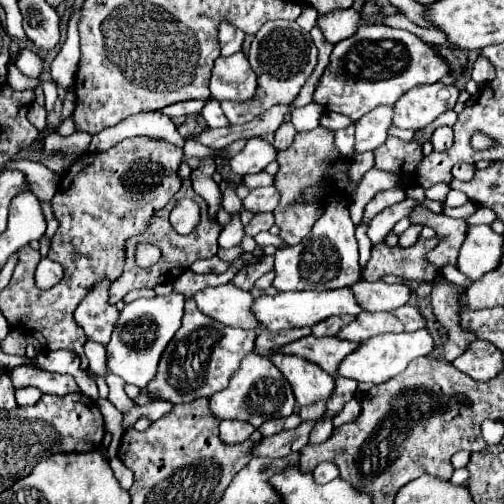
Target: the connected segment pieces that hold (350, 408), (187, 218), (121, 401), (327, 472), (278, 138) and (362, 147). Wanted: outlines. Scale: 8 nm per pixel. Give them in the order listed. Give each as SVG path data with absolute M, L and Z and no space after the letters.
M353 398L351 402L347 402L347 404L345 404L345 408L343 408L343 410L341 410L341 412L332 419L334 428L357 418L357 416L359 416L359 410L361 410L359 406L361 406L361 404L359 404L355 398Z
M183 198L171 210L171 226L179 234L189 234L199 222L199 204L193 198Z
M109 372L107 374L107 386L109 386L109 400L123 412L123 410L129 410L131 406L135 406L133 404L133 400L125 394L125 390L123 390L123 384L125 382L121 382L121 378L117 378L113 372Z
M319 462L317 468L313 470L313 476L315 476L315 480L319 484L327 484L327 482L339 478L339 468L335 464L331 464L331 462Z
M285 122L277 132L275 132L275 140L273 140L273 146L275 150L285 150L289 144L293 144L293 138L295 138L295 128L291 122Z
M379 106L377 110L371 110L355 124L355 152L361 154L367 150L379 148L387 138L387 128L391 126L393 108L391 106Z

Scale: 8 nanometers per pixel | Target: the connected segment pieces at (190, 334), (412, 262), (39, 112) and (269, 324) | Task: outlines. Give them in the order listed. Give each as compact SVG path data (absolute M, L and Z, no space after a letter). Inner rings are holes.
M237 258L231 262L229 270L223 274L195 274L191 270L185 270L175 282L173 290L185 294L185 314L183 314L183 326L177 330L173 340L167 344L157 376L149 382L147 394L151 400L167 400L173 404L181 402L193 402L197 398L207 398L219 390L223 390L229 384L229 378L237 370L239 362L253 352L257 334L253 330L243 328L231 328L225 326L213 318L207 318L197 310L197 304L191 300L191 296L207 286L219 286L233 280L233 276L249 266L249 262Z
M419 238L413 246L401 248L401 246L389 246L385 242L379 242L371 248L371 258L365 264L363 278L369 282L381 280L385 274L397 274L407 280L415 282L427 282L437 278L437 268L429 264L427 252L433 250L437 244L437 238L425 240Z
M33 102L27 116L29 116L29 122L31 122L35 128L39 128L39 130L45 128L45 124L47 124L45 116L47 116L47 114L45 114L45 108L43 108L43 106L39 106L37 102Z
M351 288L341 290L327 290L327 292L281 292L275 296L259 296L255 298L253 316L257 322L267 330L287 330L287 328L301 328L301 326L315 326L317 322L335 316L335 314L353 314L357 316L361 306L357 304Z

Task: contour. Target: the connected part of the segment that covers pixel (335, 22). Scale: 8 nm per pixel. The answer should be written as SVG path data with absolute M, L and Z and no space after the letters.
M349 8L349 10L329 12L327 16L319 18L317 24L319 24L325 40L331 44L337 44L337 42L355 34L359 20L361 20L361 16L353 8Z

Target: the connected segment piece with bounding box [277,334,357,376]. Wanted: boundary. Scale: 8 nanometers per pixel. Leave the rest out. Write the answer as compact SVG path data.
M305 336L301 340L289 342L285 346L281 346L277 352L281 354L293 354L293 356L301 356L303 360L317 364L319 368L323 368L327 374L335 376L337 374L337 366L341 364L341 360L351 354L357 348L355 342L349 340L339 340L335 336Z

